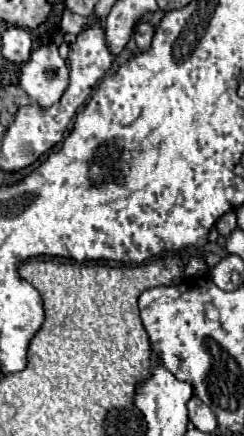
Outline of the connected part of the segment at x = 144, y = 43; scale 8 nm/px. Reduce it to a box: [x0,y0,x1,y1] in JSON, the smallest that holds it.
[133,22,153,50]

